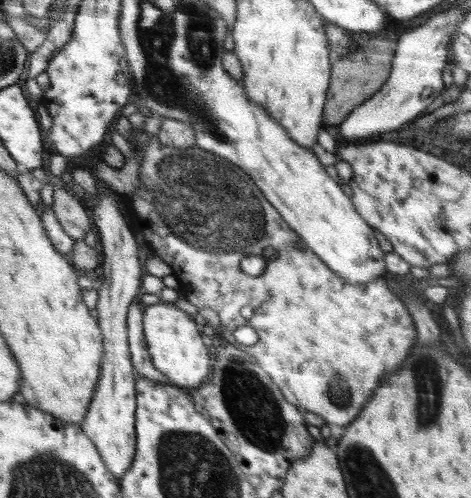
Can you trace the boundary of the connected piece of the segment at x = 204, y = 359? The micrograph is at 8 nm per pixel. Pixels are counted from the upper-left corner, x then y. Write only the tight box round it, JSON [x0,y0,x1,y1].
[143,303,210,389]

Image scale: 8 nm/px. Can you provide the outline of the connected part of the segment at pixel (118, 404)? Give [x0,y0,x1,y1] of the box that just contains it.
[80,194,142,482]

